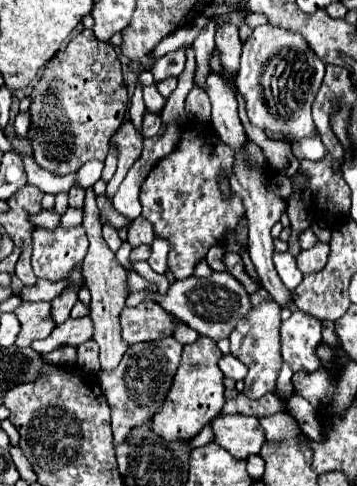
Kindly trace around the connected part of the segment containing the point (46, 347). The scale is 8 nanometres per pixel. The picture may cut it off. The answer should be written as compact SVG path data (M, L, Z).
M69 317L65 323L57 325L47 339L35 341L31 347L37 353L51 353L57 347L65 347L65 345L77 347L79 343L85 343L91 337L93 337L93 323L89 317L81 317L81 319Z

